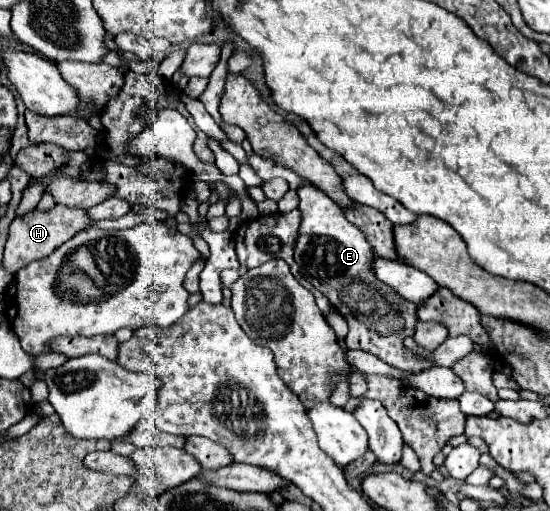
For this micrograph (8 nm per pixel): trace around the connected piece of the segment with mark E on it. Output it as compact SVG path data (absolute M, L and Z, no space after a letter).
M314 186L298 188L302 224L298 230L298 240L294 246L294 260L300 264L300 274L320 290L330 302L334 312L338 312L348 322L348 348L360 348L396 370L406 374L418 374L430 368L426 360L418 360L404 348L404 338L414 336L416 330L416 306L406 302L394 288L384 286L374 278L370 268L370 258L374 256L372 246L364 238L362 230L346 220L344 212L330 200L322 190Z

